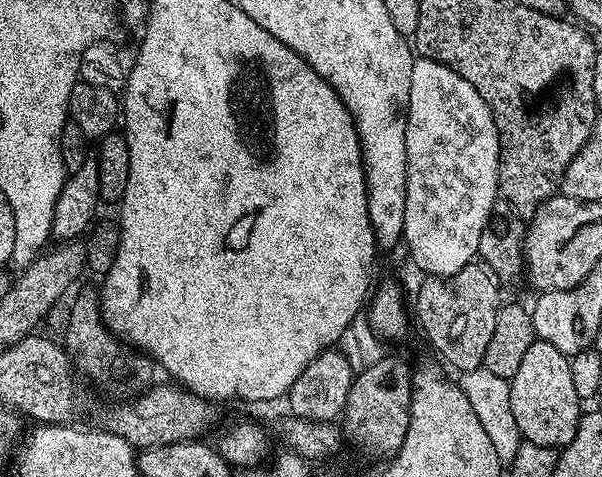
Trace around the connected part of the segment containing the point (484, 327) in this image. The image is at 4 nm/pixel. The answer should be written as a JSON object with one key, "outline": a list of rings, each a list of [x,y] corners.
{"outline":[[[477,262],[453,276],[426,275],[424,279],[417,288],[415,320],[421,323],[430,346],[442,356],[440,359],[446,365],[449,363],[451,367],[458,368],[458,373],[482,367],[495,330],[495,318],[503,303],[503,297],[497,293],[498,281]]]}

